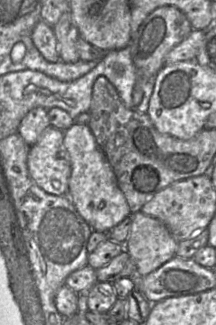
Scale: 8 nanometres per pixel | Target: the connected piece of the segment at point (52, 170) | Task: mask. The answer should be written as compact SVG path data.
M52 126L46 128L38 141L30 147L27 159L28 171L34 182L45 192L67 196L71 177L71 163L63 145L64 131Z

